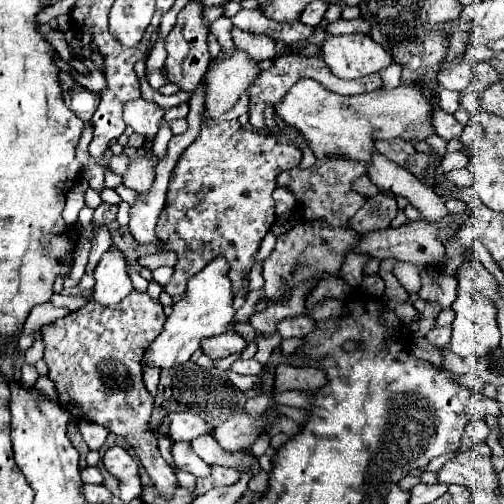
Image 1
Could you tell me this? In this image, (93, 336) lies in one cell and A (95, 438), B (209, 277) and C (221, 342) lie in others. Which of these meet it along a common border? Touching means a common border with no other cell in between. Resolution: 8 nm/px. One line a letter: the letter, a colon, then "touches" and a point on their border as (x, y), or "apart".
A: touches (96, 423)
B: touches (152, 341)
C: apart

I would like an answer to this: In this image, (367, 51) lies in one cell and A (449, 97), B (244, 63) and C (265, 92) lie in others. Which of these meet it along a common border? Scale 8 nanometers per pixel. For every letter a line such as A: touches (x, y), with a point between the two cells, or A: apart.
A: apart
B: apart
C: touches (341, 77)

